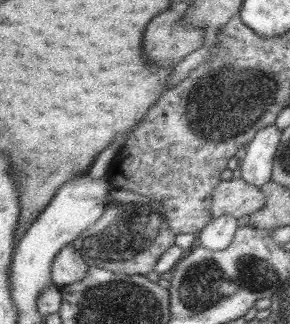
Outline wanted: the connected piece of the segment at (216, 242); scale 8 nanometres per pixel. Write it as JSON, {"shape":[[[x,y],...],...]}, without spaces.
{"shape":[[[229,214],[212,217],[196,234],[197,243],[209,251],[223,250],[231,241],[237,228],[237,219]]]}

